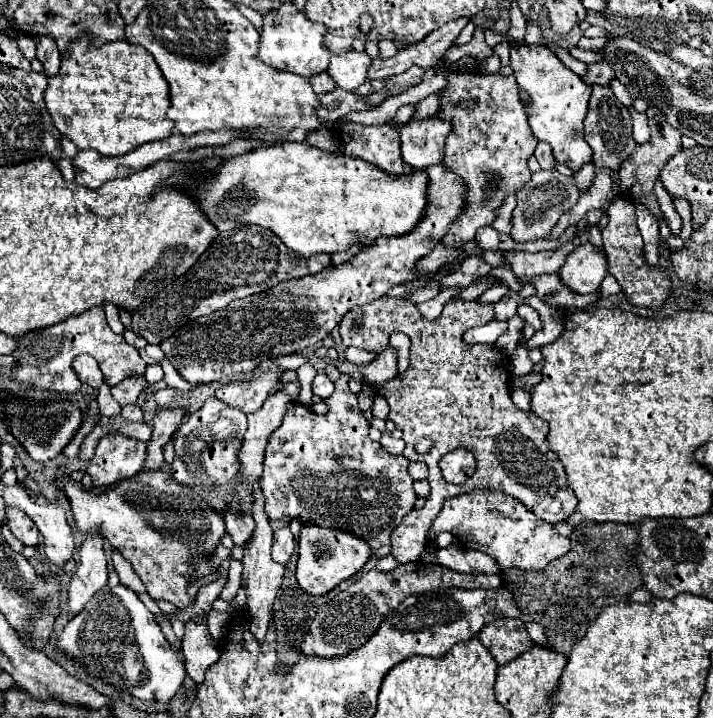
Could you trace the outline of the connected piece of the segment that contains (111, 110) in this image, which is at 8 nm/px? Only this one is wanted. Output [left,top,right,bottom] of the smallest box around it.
[45,34,173,156]

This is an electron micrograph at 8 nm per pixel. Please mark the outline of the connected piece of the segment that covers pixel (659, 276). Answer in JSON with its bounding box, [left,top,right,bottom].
[603,198,671,308]

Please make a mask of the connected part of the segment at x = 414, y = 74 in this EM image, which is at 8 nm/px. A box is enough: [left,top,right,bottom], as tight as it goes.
[357,68,423,94]

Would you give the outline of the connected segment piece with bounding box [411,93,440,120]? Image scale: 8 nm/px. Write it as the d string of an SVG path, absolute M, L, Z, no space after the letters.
M434 93L427 96L425 99L418 102L416 111L414 112L411 118L423 120L428 116L436 114L436 112L438 111L437 106L439 105L439 101L439 93Z

